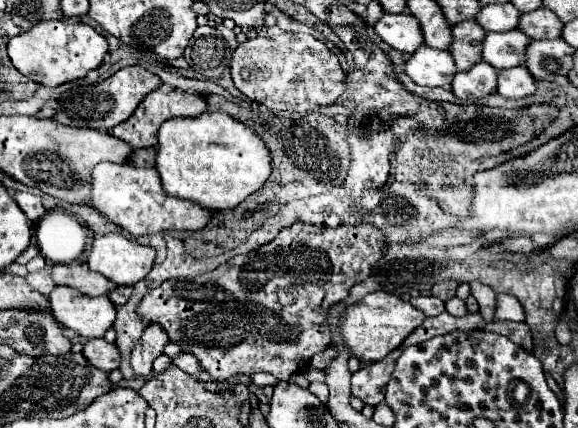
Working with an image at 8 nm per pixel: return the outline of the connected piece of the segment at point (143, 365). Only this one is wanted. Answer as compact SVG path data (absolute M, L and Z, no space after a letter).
M148 325L132 349L132 371L136 377L148 377L152 373L152 361L162 355L168 335L158 325Z

